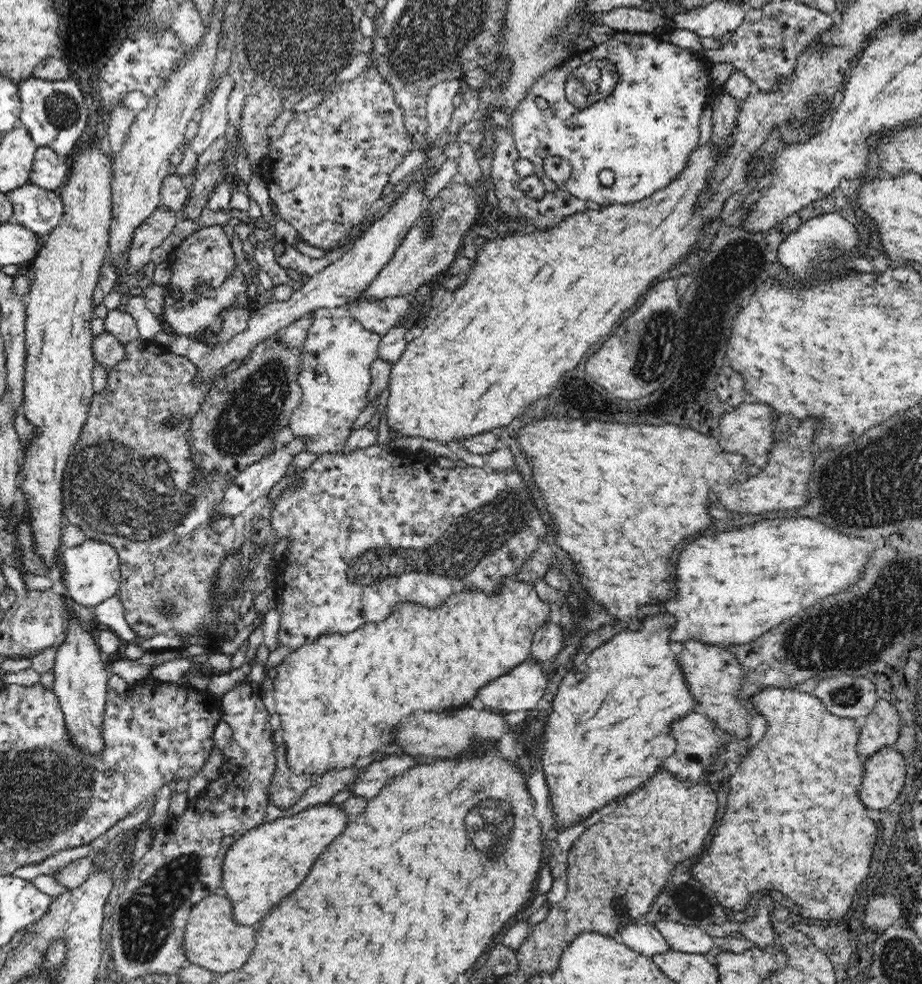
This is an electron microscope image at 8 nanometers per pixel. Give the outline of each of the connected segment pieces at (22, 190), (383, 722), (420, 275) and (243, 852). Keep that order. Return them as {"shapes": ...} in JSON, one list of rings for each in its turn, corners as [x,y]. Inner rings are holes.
{"shapes":[[[[30,182],[24,186],[6,193],[13,205],[12,222],[30,229],[37,235],[49,234],[56,226],[59,226],[64,214],[64,205],[58,191],[51,191]]],[[[503,578],[503,583],[502,588],[504,590],[497,595],[488,595],[480,590],[461,591],[451,597],[448,596],[448,599],[433,607],[426,607],[422,603],[408,602],[407,600],[398,602],[390,611],[390,616],[386,616],[384,620],[365,623],[348,634],[340,634],[335,631],[332,634],[322,634],[314,642],[300,646],[300,648],[285,656],[277,666],[277,673],[273,675],[273,694],[276,698],[275,713],[279,714],[281,718],[281,729],[283,730],[286,747],[285,755],[290,770],[296,774],[310,776],[312,774],[326,774],[332,768],[352,769],[360,756],[370,756],[377,750],[389,746],[392,743],[392,738],[388,738],[391,734],[390,730],[394,730],[402,719],[409,719],[410,714],[414,714],[418,710],[434,712],[434,710],[446,711],[469,706],[482,686],[487,686],[492,680],[508,674],[515,666],[526,661],[530,656],[535,632],[539,629],[539,626],[546,625],[554,616],[554,607],[538,596],[535,586],[531,583],[510,578]]],[[[460,178],[447,184],[438,196],[430,202],[427,213],[410,228],[402,244],[396,248],[390,262],[378,273],[378,276],[362,291],[359,298],[380,299],[408,295],[432,280],[432,276],[445,274],[462,246],[465,233],[472,226],[478,210],[478,193],[484,197],[483,180],[478,189],[467,185]]],[[[320,803],[298,814],[265,822],[232,843],[221,867],[221,892],[232,905],[232,920],[244,926],[260,922],[288,890],[296,890],[296,882],[304,882],[304,874],[316,862],[316,854],[344,826],[348,826],[348,814],[344,814],[340,805]]]]}

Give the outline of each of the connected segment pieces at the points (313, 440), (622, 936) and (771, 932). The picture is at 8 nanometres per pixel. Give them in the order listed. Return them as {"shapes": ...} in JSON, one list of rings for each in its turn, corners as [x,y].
{"shapes":[[[[318,309],[311,312],[308,334],[301,348],[298,385],[301,388],[300,404],[290,416],[289,427],[295,437],[302,437],[306,451],[316,453],[339,453],[352,432],[356,418],[366,408],[367,392],[372,382],[371,366],[377,358],[381,334],[364,329],[360,322],[352,317],[336,318],[330,309]]],[[[646,922],[626,925],[626,928],[617,933],[616,938],[632,950],[648,957],[664,954],[670,949],[662,933],[654,927],[654,924]]],[[[766,898],[758,902],[758,910],[750,920],[739,920],[741,924],[741,934],[756,946],[764,948],[766,945],[772,945],[776,938],[776,931],[772,927],[770,920],[770,906]]]]}

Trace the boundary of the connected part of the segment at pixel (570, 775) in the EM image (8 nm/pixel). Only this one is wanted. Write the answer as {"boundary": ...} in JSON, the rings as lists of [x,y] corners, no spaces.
{"boundary":[[[663,615],[642,620],[636,631],[624,627],[610,642],[590,651],[588,657],[579,666],[574,665],[560,682],[558,694],[551,702],[554,710],[546,722],[544,742],[540,744],[540,762],[560,830],[588,818],[614,798],[636,791],[659,771],[668,756],[674,755],[676,737],[670,733],[670,724],[692,713],[696,699],[686,691],[678,654],[670,649],[673,624],[676,621],[672,617]]]}

